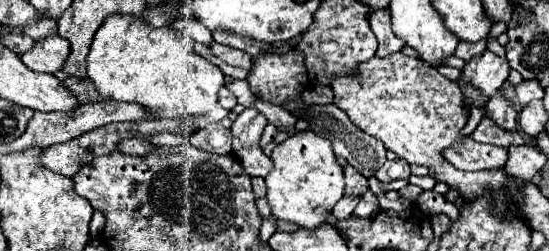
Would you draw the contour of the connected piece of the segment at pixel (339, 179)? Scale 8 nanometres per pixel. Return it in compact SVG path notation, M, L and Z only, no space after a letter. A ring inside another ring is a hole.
M300 131L276 145L270 159L274 167L266 175L266 197L272 215L276 219L292 221L304 229L316 229L322 225L330 217L332 207L344 195L344 171L336 163L330 139L324 139L312 131Z

